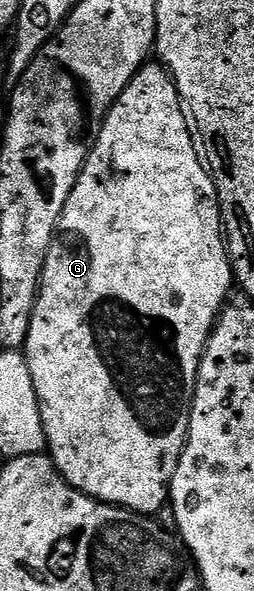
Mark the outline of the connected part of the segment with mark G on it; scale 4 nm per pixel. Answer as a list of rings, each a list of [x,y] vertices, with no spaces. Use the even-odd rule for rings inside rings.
[[[148,62],[132,78],[129,86],[125,86],[115,105],[107,112],[90,145],[81,174],[69,194],[69,202],[65,202],[55,241],[45,258],[39,297],[31,315],[29,338],[25,345],[29,374],[33,374],[33,390],[37,390],[43,433],[47,439],[46,451],[72,488],[81,490],[103,504],[116,504],[119,508],[138,512],[140,516],[154,517],[159,514],[155,512],[162,508],[164,511],[169,500],[171,479],[179,465],[183,447],[187,444],[187,427],[191,421],[191,400],[195,396],[199,363],[207,349],[211,333],[219,322],[219,314],[228,303],[227,295],[231,292],[231,284],[233,288],[231,258],[227,255],[223,213],[219,211],[219,195],[215,182],[211,179],[206,163],[201,159],[201,152],[197,147],[188,113],[179,98],[175,80],[162,63]]]

